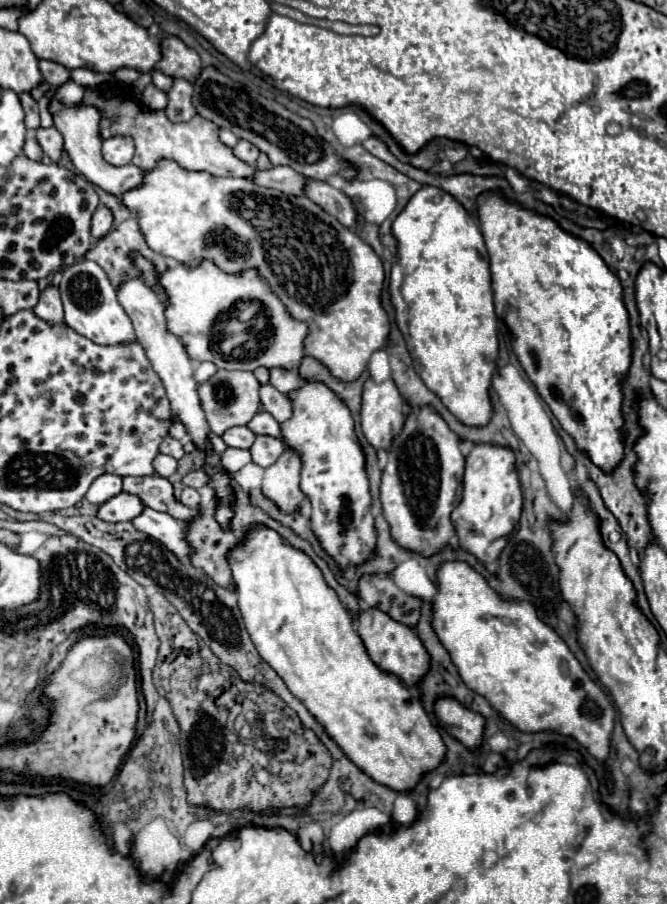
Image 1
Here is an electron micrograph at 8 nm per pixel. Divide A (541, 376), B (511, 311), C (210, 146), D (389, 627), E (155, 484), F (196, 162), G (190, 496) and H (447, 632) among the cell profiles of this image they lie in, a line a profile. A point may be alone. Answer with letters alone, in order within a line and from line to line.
A B
C F
D
E
G
H

